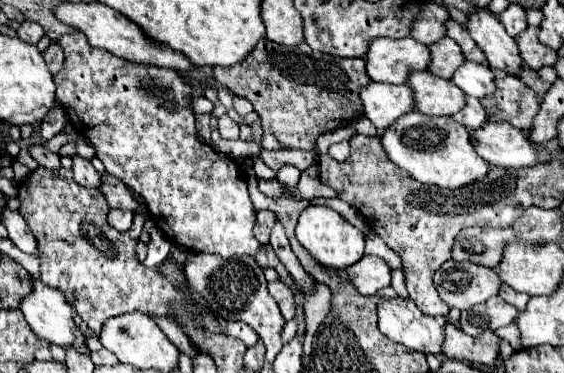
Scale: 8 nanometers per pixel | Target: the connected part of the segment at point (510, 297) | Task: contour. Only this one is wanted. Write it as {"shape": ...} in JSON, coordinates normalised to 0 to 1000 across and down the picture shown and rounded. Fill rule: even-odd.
{"shape":[[[888,759],[888,775],[885,775],[885,796],[892,796],[899,812],[913,818],[920,834],[927,834],[927,828],[931,828],[931,812],[938,807],[938,791],[931,791],[931,786],[920,786],[920,780],[906,775],[899,759]]]}

